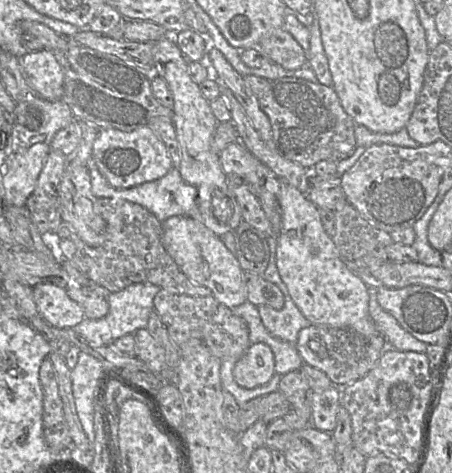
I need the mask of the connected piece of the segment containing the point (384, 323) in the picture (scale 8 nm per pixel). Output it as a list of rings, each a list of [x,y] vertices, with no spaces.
[[[374,293],[370,300],[370,317],[378,335],[384,338],[389,348],[399,351],[426,352],[429,345],[402,329],[395,318],[377,303]]]

